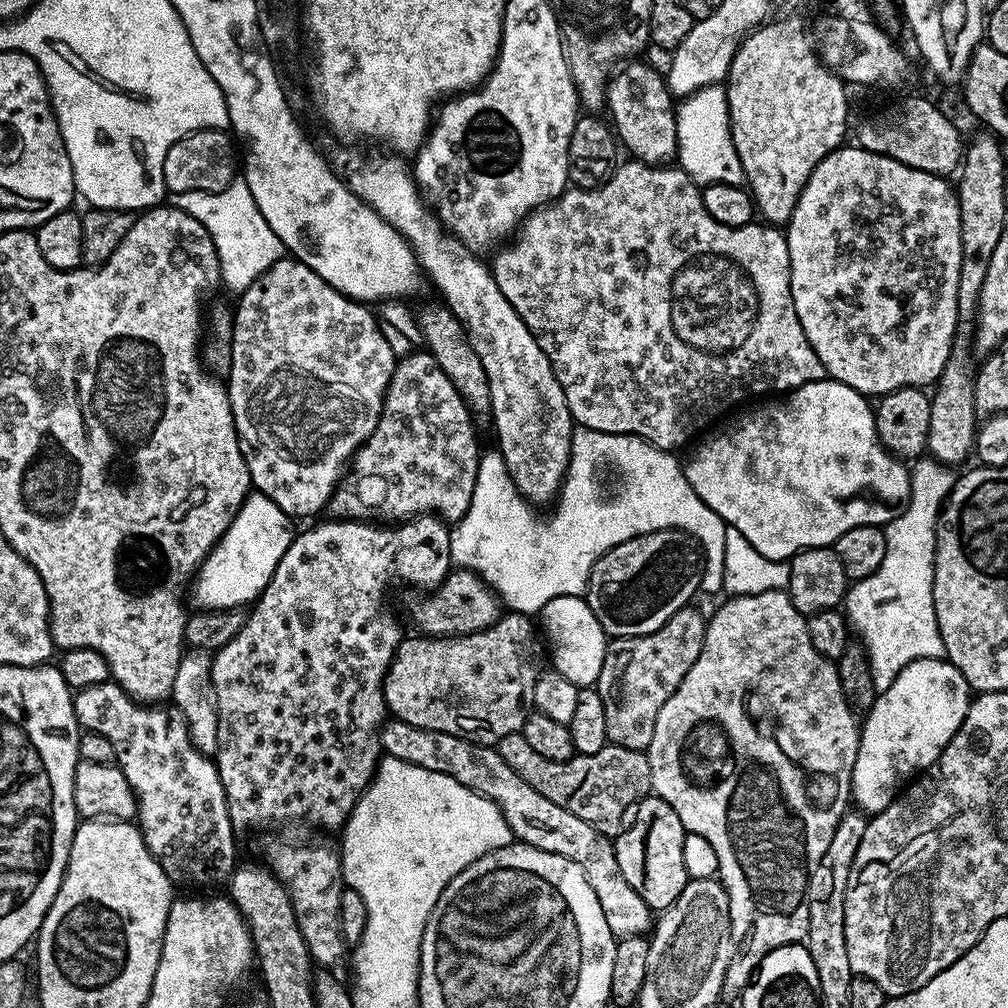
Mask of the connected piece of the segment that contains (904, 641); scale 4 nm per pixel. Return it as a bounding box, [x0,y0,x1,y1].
[842,458,958,693]

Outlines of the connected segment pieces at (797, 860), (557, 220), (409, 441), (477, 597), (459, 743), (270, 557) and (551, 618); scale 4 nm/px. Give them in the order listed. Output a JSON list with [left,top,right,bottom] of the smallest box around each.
[[646,591,862,997],[490,159,825,450],[327,350,478,522],[412,568,502,636],[381,718,653,936],[190,490,294,609],[542,596,610,686]]

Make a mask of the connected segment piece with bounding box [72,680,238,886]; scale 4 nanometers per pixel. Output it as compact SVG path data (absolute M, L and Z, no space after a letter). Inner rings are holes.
M116 681L79 689L72 697L76 721L86 732L97 732L114 745L117 767L126 775L137 799L136 820L147 848L173 882L180 886L210 886L231 879L236 869L236 842L225 787L215 761L197 750L189 736L188 720L176 705L168 709L145 706L128 695Z

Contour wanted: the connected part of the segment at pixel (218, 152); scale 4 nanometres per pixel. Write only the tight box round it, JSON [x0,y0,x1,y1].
[162,128,238,194]

